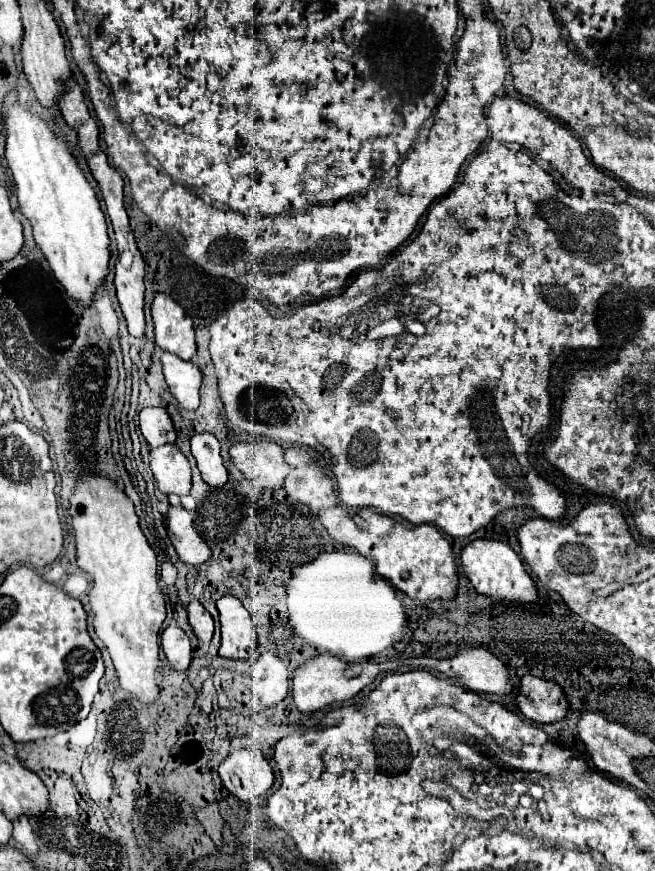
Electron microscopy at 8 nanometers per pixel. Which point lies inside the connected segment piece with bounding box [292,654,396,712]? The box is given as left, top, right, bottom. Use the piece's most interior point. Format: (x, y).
(322, 680)

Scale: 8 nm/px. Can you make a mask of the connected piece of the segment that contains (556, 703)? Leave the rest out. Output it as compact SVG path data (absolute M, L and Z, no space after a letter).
M524 676L520 680L516 704L526 718L540 724L558 722L568 712L568 702L562 688L554 682L546 682L534 676Z

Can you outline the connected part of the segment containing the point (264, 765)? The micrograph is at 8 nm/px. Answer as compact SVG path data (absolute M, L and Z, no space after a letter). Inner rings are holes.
M250 748L230 752L218 766L218 774L222 778L222 784L240 800L258 798L274 784L274 772L268 760L260 750L250 750ZM230 772L234 772L240 778L242 782L240 788L232 786Z

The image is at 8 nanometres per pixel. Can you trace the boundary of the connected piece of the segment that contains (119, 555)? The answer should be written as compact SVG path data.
M80 478L70 498L70 516L76 536L76 562L94 580L90 590L94 630L110 652L120 688L134 694L142 706L150 706L160 694L158 636L166 618L166 600L158 586L156 554L138 526L132 500L108 478Z

